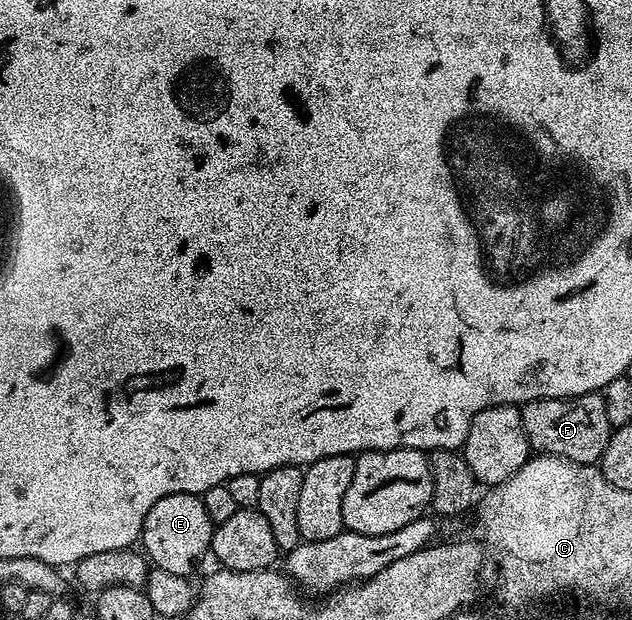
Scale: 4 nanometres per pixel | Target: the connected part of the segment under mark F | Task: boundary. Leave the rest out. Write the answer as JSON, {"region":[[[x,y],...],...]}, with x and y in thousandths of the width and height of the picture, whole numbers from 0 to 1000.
{"region":[[[951,635],[903,644],[850,644],[824,652],[832,703],[847,729],[908,747],[945,748],[965,710],[967,687]]]}

